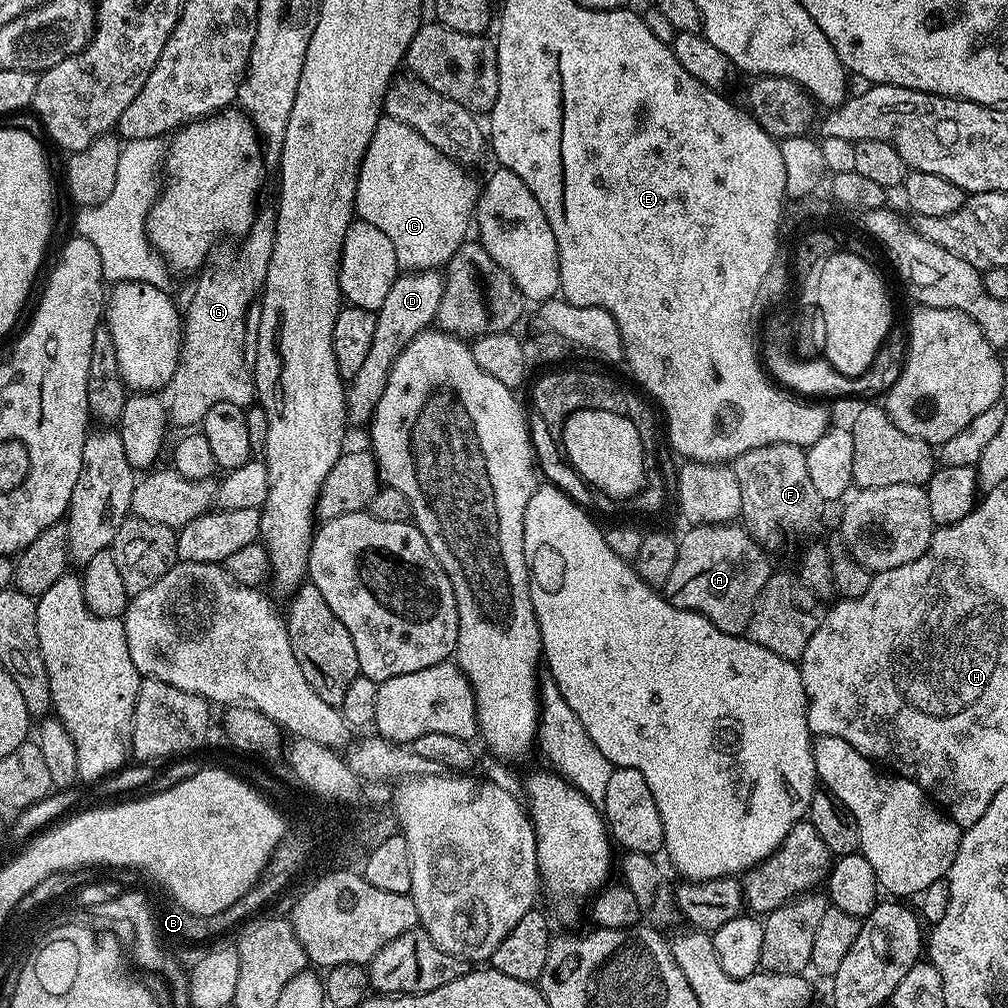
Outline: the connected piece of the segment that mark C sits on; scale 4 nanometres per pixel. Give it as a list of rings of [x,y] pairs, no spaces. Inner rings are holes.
[[[382,118],[378,122],[378,126],[374,130],[374,138],[370,138],[370,146],[366,150],[364,161],[358,174],[355,215],[361,220],[370,222],[370,226],[378,226],[378,230],[382,230],[382,234],[386,234],[386,238],[390,238],[390,243],[394,246],[397,269],[404,272],[426,272],[441,269],[444,265],[447,265],[448,259],[456,253],[458,246],[462,246],[465,240],[469,239],[470,229],[473,227],[476,214],[478,184],[475,184],[464,172],[467,171],[461,165],[454,163],[450,158],[446,158],[438,150],[434,150],[434,146],[430,146],[430,142],[426,142],[426,138],[422,138],[422,134],[413,130],[410,126],[387,118]]]

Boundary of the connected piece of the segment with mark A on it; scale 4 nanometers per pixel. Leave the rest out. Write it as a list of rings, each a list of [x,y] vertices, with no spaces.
[[[739,523],[697,524],[678,540],[678,562],[662,592],[674,606],[710,618],[718,630],[743,636],[766,582],[774,575],[769,553]]]

